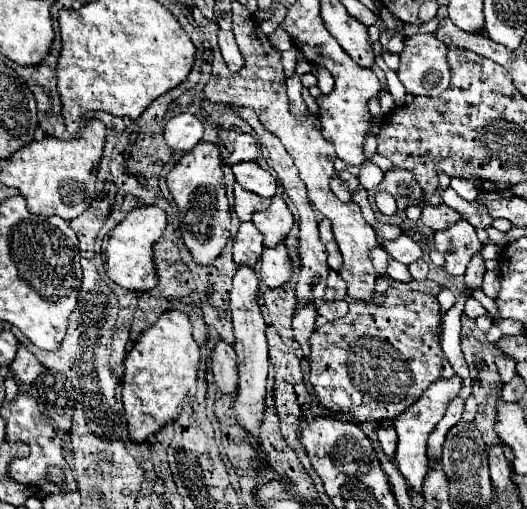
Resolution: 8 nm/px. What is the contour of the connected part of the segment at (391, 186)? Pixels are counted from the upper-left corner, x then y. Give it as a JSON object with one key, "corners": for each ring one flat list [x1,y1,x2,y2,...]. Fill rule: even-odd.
{"corners":[[391,169,391,171,387,171,385,177,383,177,383,183,379,183,375,191,387,191,387,193,391,193,397,199,397,207,399,207,401,215,405,215,403,211,409,205,417,205,421,201,421,195,423,195,423,189,419,187,415,175,411,171,405,171,405,169],[399,183,405,183,411,189,411,199,405,199,405,197,401,197,397,193,397,185]]}

